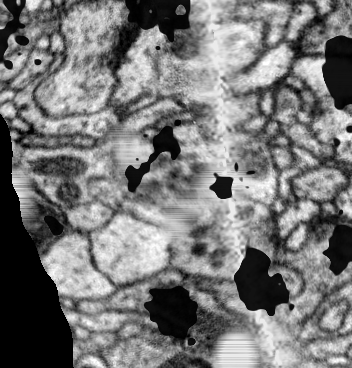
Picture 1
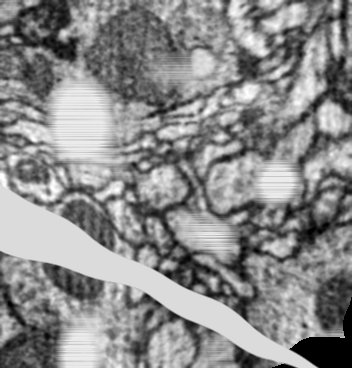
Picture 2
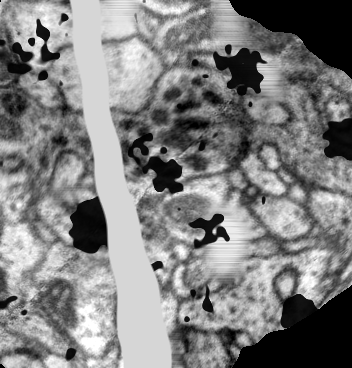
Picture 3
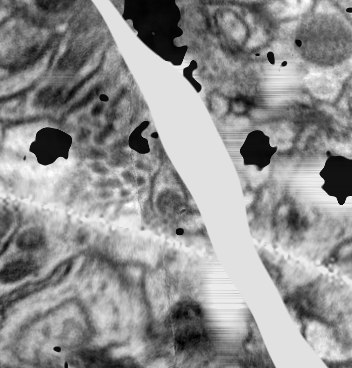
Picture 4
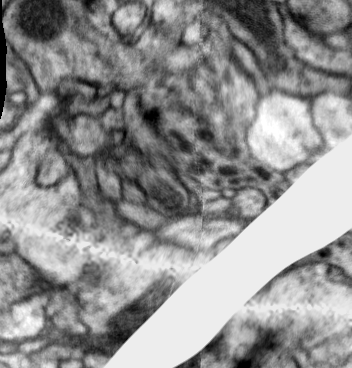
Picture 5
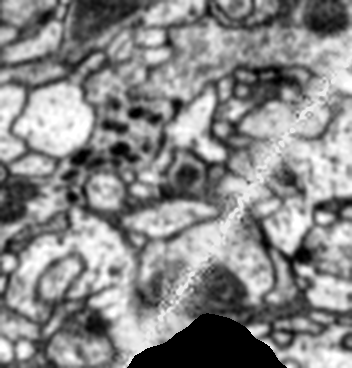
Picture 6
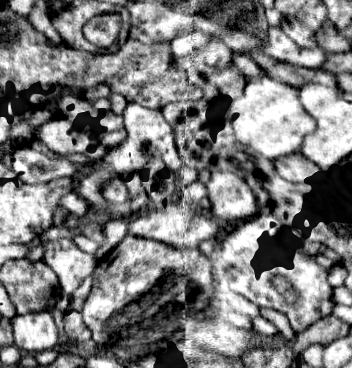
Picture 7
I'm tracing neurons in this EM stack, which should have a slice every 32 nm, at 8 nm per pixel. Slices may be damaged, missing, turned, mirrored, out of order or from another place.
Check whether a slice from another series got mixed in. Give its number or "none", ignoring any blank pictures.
2

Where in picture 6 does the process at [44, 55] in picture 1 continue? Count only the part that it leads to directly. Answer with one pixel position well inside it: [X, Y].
[12, 327]

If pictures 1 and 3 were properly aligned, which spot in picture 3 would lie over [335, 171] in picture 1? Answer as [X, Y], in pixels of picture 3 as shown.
[286, 234]

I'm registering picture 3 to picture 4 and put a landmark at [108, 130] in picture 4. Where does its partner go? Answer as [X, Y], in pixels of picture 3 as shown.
[195, 105]

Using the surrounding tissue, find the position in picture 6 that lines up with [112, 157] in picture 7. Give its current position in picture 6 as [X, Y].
[230, 149]

